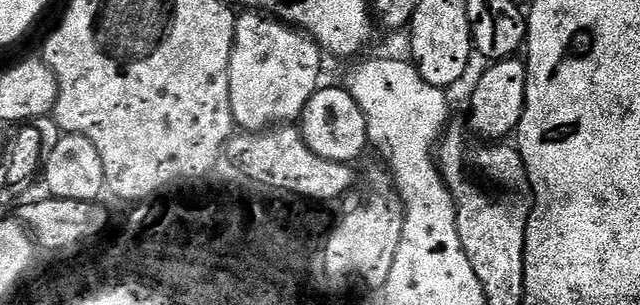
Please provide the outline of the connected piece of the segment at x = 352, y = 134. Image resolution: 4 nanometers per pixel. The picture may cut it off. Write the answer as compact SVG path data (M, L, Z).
M342 85L326 86L316 90L309 104L303 109L301 115L303 142L312 152L324 157L325 160L354 163L354 158L361 157L363 149L368 149L369 146L365 116L357 100L353 100L350 90Z

